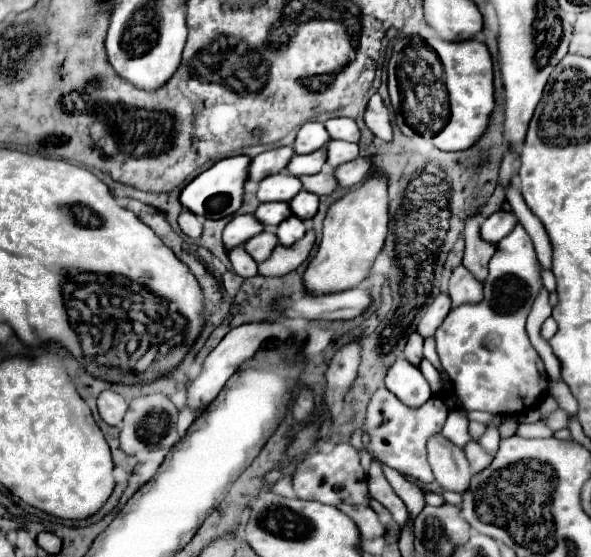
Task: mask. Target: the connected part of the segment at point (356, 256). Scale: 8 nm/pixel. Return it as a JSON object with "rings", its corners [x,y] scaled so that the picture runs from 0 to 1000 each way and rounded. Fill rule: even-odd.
{"rings":[[[648,316],[618,323],[607,338],[560,366],[550,388],[543,438],[513,492],[513,513],[523,528],[567,528],[594,521],[624,496],[624,485],[655,427],[655,373],[655,323]]]}

